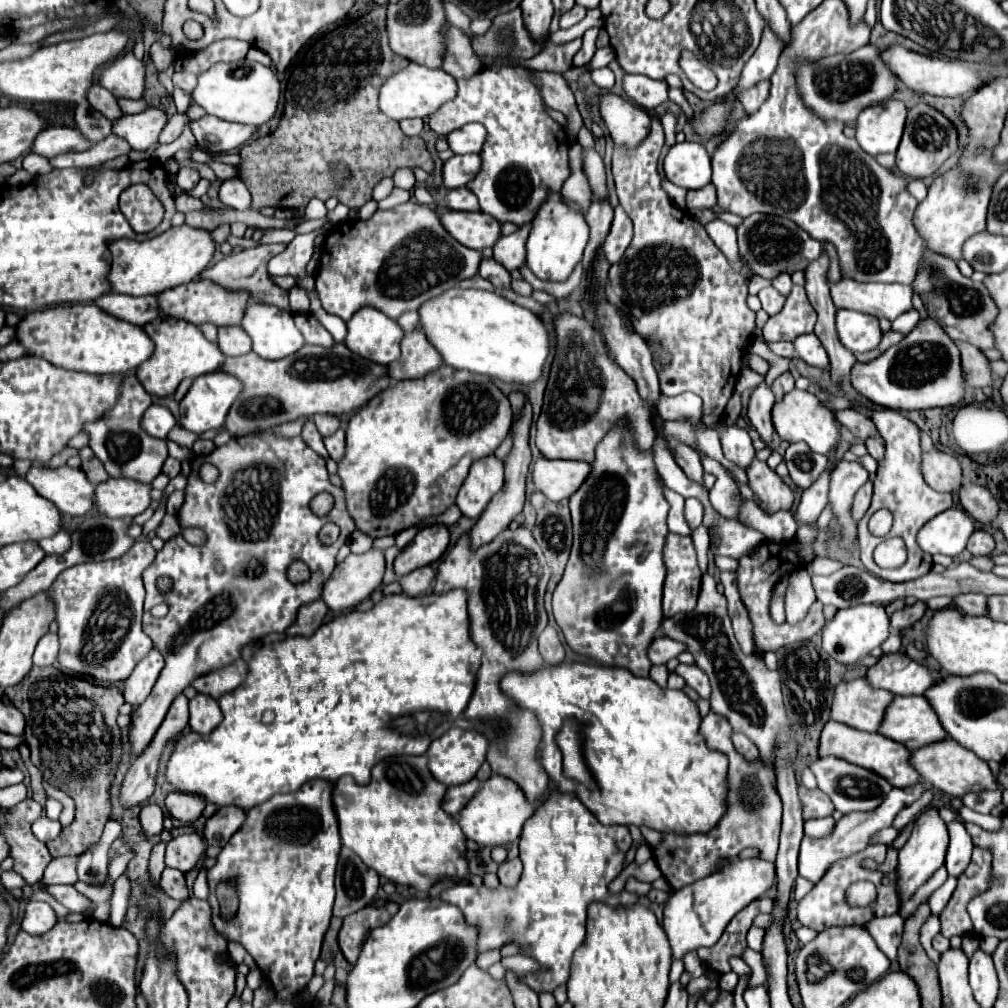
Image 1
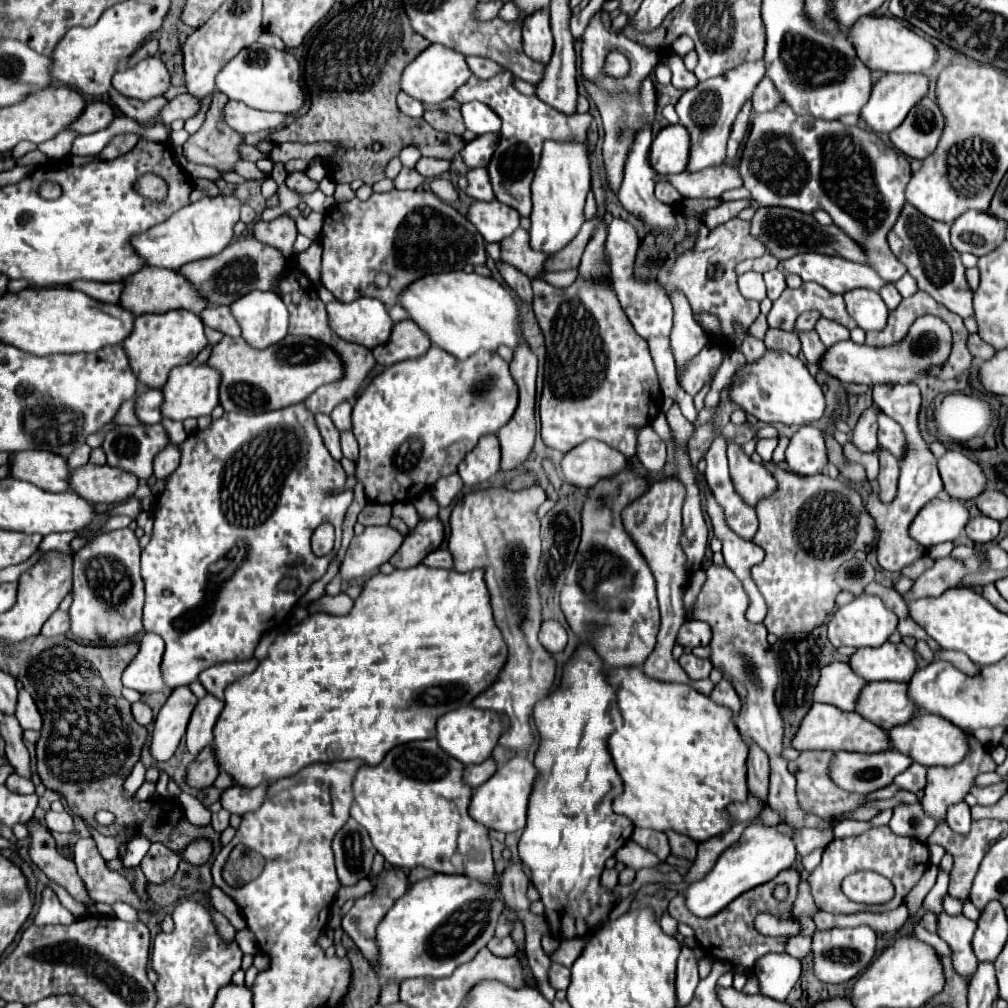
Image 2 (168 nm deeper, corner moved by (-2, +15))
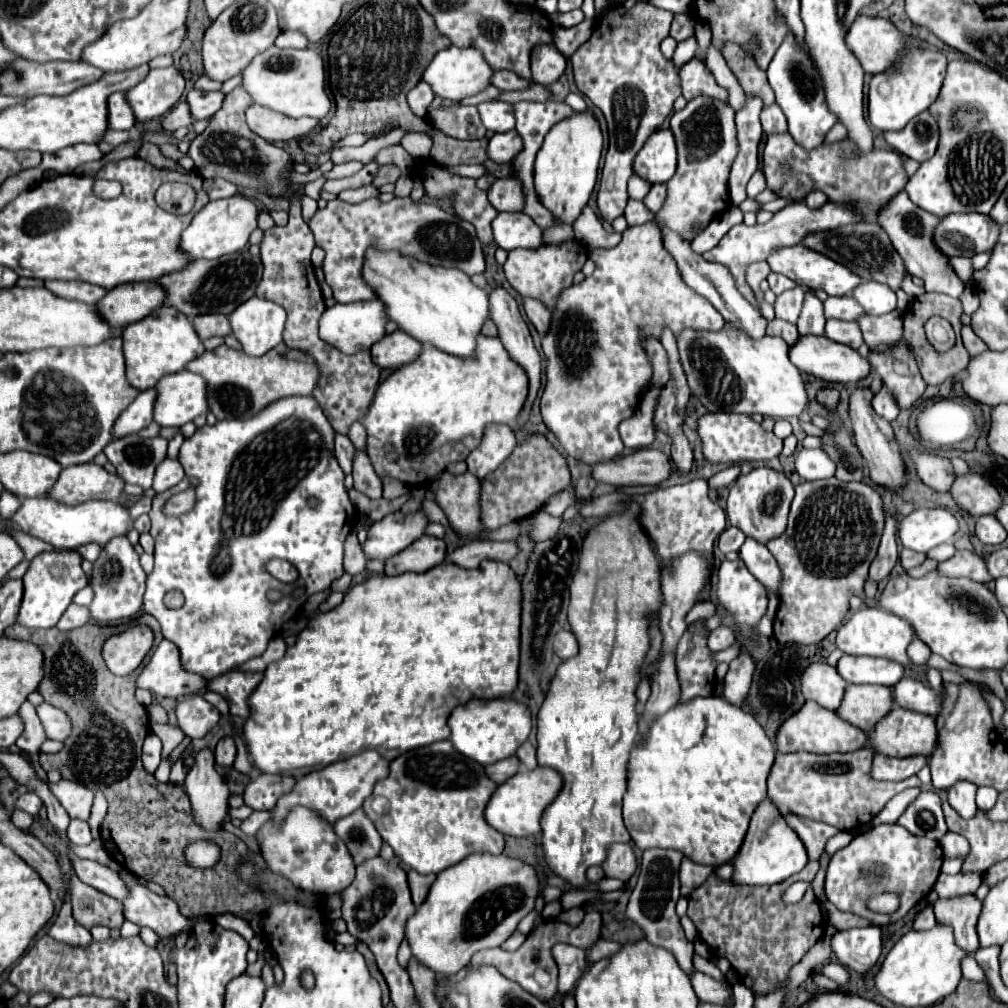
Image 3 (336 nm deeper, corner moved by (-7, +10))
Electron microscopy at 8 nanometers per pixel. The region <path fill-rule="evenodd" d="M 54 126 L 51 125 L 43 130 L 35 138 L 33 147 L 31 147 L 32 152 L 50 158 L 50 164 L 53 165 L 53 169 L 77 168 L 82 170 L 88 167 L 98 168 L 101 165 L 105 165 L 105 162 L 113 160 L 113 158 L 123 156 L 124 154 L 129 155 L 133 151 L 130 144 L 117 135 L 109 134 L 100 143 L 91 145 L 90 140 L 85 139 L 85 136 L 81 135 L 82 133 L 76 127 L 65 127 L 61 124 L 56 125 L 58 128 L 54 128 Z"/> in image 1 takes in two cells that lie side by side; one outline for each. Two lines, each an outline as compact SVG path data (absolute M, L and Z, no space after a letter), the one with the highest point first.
M61 124L56 125L58 128L54 128L54 126L51 125L43 130L35 138L33 147L31 147L32 152L46 158L54 158L54 156L67 152L80 152L92 146L90 140L85 139L85 136L81 135L82 133L76 127L65 127Z
M109 134L100 143L90 146L80 152L67 152L50 158L53 169L100 167L105 162L113 160L119 156L129 155L133 151L130 144L120 136Z

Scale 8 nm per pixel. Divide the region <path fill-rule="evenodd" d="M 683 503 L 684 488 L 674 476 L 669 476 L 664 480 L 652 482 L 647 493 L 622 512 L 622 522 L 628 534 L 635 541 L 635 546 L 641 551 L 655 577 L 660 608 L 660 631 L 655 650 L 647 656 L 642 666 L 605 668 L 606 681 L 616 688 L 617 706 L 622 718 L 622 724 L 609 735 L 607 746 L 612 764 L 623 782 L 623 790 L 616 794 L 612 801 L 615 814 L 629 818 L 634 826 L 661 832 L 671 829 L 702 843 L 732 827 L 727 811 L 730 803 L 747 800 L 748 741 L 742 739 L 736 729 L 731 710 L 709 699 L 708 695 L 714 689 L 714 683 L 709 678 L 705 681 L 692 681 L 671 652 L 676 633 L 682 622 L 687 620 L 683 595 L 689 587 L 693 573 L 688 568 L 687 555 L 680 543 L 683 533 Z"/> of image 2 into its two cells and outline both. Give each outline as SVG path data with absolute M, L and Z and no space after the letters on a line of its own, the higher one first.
M674 476L666 477L664 480L655 480L651 483L647 493L633 501L631 505L623 510L622 522L655 577L660 608L660 631L657 637L657 646L643 663L643 672L657 681L685 684L694 687L702 695L708 696L711 694L711 690L714 689L714 683L709 678L705 679L705 681L692 681L678 661L673 658L671 652L673 645L675 645L676 633L678 633L682 622L687 620L685 605L683 605L683 595L685 595L685 591L689 587L689 581L691 581L693 573L688 568L687 555L680 543L683 533L683 503L684 488Z
M642 666L631 667L609 667L605 668L604 675L606 681L616 688L616 700L619 711L621 712L622 724L609 735L607 739L608 752L612 758L612 764L615 765L620 780L623 782L623 790L620 794L616 794L612 801L612 809L615 814L624 815L633 822L634 826L648 829L656 829L664 832L665 830L674 830L682 835L687 835L698 843L711 839L711 836L725 833L732 825L729 822L727 806L730 803L742 802L748 797L747 784L747 766L746 759L748 755L748 741L742 739L739 730L736 729L734 716L728 707L723 707L715 704L708 696L702 695L694 687L687 686L681 683L668 683L666 681L657 681L648 677L643 672Z

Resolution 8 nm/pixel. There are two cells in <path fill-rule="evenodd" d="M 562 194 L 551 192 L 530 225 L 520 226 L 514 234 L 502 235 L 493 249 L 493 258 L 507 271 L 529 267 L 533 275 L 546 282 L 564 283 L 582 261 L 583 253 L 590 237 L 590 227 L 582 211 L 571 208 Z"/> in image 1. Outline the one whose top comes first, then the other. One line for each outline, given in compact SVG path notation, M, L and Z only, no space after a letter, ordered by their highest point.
M551 192L530 223L526 239L526 265L533 275L546 282L564 283L582 261L590 237L590 227L582 211L571 208L562 194Z
M530 225L520 226L514 234L502 235L493 249L493 258L507 271L520 270L526 265L526 239Z

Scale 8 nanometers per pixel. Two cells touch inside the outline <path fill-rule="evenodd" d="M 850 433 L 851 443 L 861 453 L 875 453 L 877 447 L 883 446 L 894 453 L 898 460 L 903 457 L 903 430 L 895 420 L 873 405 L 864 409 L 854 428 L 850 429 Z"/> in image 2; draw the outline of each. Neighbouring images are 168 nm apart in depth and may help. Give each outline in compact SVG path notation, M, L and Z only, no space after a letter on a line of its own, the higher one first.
M873 405L871 408L864 409L854 428L850 429L851 443L861 453L875 453L879 447L876 410Z
M876 410L876 424L878 428L879 446L887 448L900 460L904 453L904 433L895 420L888 417L881 410Z

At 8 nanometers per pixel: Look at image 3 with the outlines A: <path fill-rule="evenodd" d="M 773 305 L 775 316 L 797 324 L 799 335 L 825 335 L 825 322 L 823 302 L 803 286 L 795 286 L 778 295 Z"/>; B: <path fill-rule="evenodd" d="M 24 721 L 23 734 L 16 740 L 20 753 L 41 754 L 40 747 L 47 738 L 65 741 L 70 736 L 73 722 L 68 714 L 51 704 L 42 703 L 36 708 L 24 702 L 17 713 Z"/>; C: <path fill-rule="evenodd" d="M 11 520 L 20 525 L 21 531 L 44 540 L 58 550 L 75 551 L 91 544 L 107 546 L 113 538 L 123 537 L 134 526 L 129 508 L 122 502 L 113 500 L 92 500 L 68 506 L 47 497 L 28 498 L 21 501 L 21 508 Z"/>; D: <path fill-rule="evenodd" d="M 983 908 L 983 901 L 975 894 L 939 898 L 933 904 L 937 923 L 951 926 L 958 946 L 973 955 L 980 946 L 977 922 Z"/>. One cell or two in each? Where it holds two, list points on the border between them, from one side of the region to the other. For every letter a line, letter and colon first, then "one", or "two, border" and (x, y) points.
A: two, border (805, 290), (800, 313), (796, 320), (797, 323)
B: two, border (35, 708), (35, 712), (43, 725), (47, 737)
C: one
D: one

